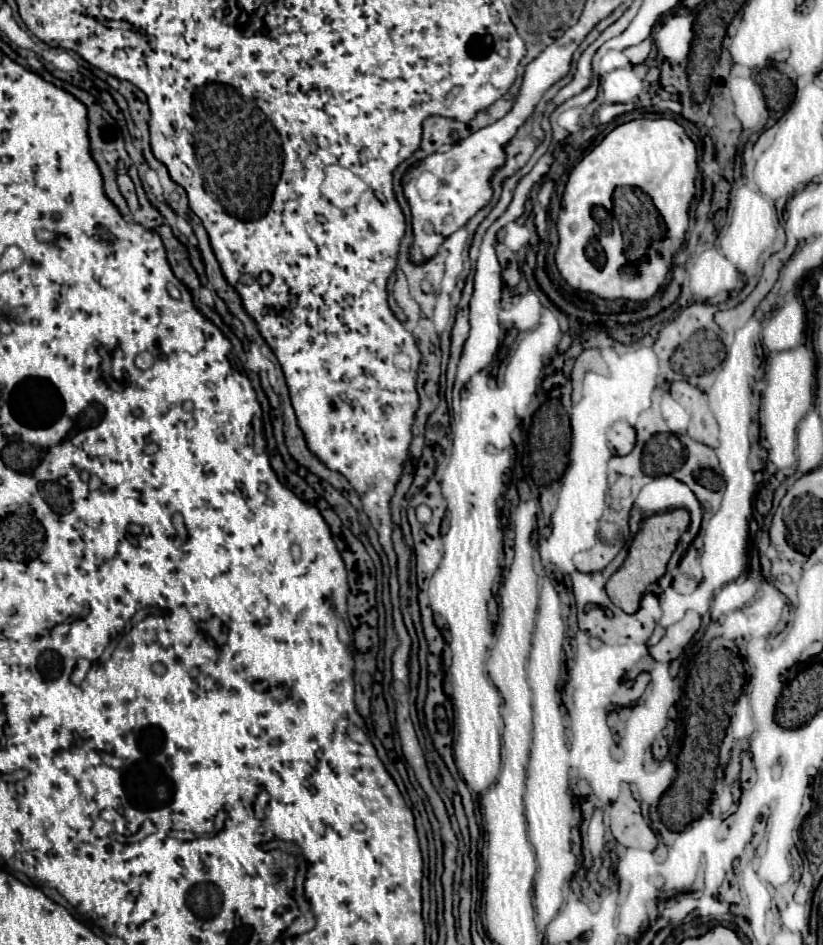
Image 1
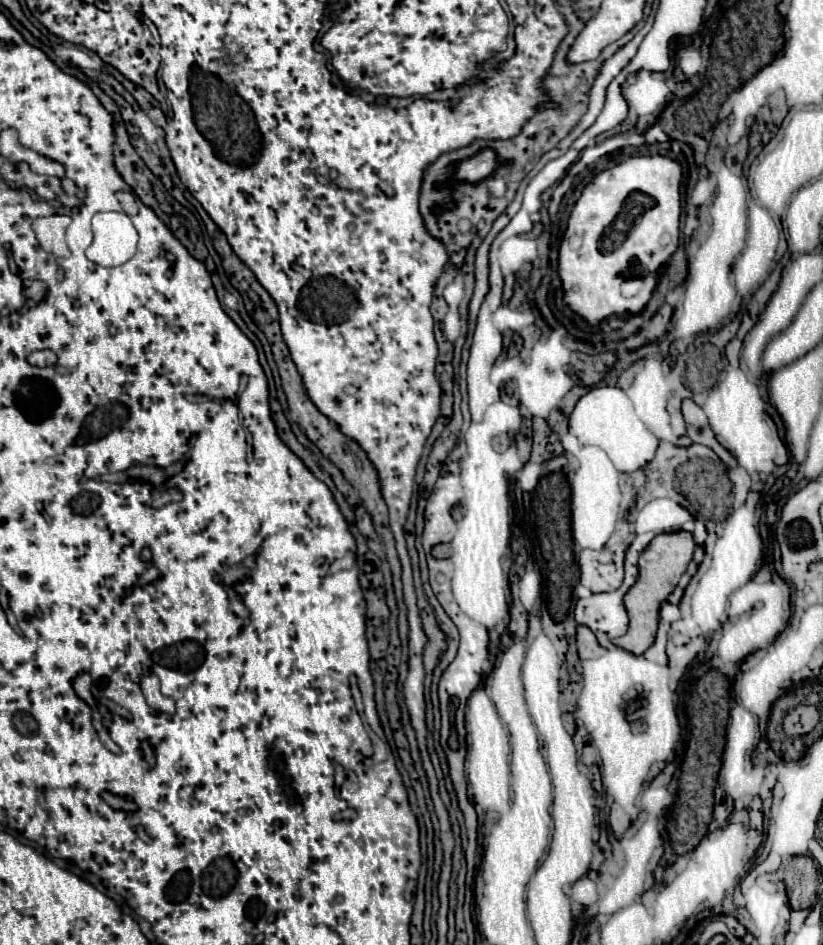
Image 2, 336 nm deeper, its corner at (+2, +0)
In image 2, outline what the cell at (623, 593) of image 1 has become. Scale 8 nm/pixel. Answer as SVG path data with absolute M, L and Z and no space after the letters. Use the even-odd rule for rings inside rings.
M688 531L660 533L650 541L650 545L642 551L642 555L638 559L638 579L624 595L624 607L630 617L628 633L614 639L612 641L614 645L618 645L626 651L632 651L634 655L644 653L652 645L652 639L654 639L654 633L658 627L660 603L666 601L666 597L678 585L682 573L686 571L686 567L692 559L692 551L694 551L694 539L692 539L692 533L688 533Z

